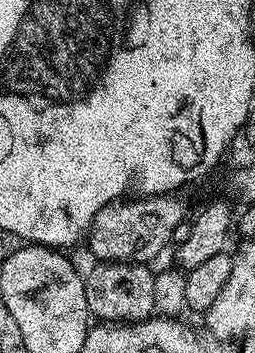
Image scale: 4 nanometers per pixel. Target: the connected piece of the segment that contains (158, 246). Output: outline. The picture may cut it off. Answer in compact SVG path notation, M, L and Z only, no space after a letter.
M147 194L139 198L143 200L123 198L97 210L95 221L85 240L85 244L91 247L92 254L96 256L94 259L99 262L134 261L137 264L147 264L157 259L169 248L177 224L188 215L186 206L177 197L175 194Z

